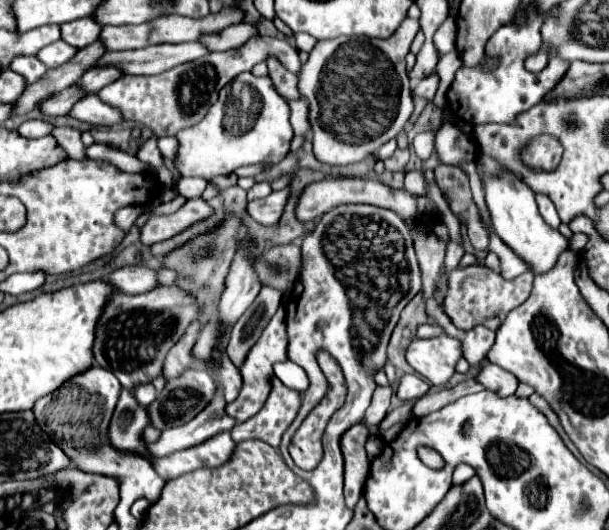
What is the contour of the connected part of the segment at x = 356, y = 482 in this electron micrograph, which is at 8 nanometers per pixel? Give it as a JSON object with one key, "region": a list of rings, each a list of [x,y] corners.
{"region":[[[363,423],[353,425],[343,437],[341,437],[341,451],[344,459],[344,487],[343,494],[345,504],[349,509],[354,509],[363,483],[369,473],[369,459],[365,453],[365,441],[369,437],[369,431]]]}

